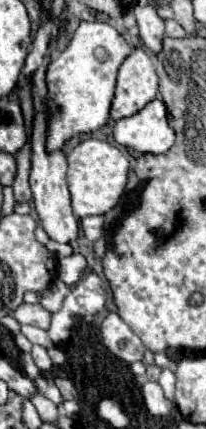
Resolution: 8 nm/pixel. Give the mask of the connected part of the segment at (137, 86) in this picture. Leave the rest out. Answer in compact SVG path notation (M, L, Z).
M135 48L121 64L117 74L115 98L111 102L111 118L133 116L159 94L153 56Z

